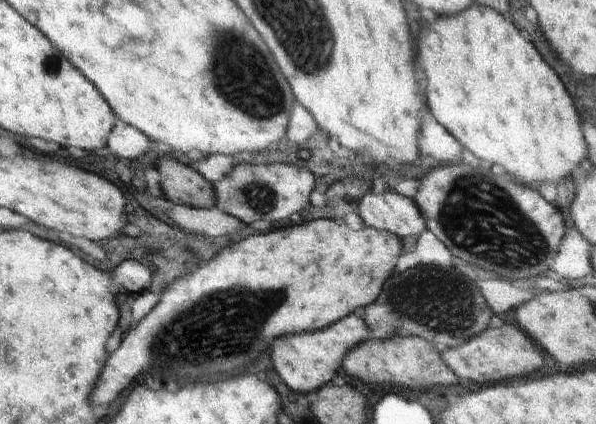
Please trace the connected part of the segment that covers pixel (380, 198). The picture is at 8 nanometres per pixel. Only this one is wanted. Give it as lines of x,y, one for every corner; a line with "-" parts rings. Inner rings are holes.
387,189
380,195
371,190
361,195
358,215
367,226
393,233
403,241
426,229
414,199
395,190

